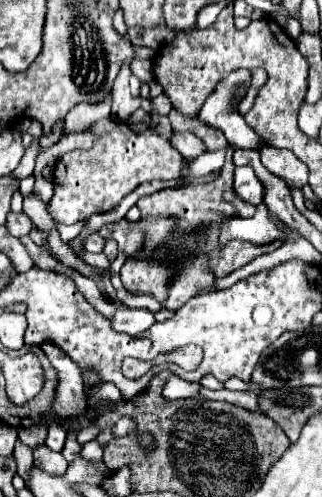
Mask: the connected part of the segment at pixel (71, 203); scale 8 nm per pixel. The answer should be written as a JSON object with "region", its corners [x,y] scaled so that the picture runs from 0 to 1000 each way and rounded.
{"region":[[[329,237],[329,241],[298,245],[286,254],[286,266],[298,266],[311,274],[311,282],[280,302],[224,302],[224,306],[193,314],[193,334],[186,334],[186,322],[174,326],[174,342],[168,342],[168,358],[161,358],[168,394],[149,406],[149,423],[168,439],[168,447],[180,447],[180,451],[236,451],[242,443],[261,443],[261,439],[273,439],[298,427],[348,423],[391,390],[404,390],[441,366],[553,362],[559,358],[571,318],[559,314],[553,302],[540,302],[540,294],[522,282],[478,270],[472,262],[453,262],[453,266],[429,270],[429,266],[410,266],[398,258],[398,249],[354,245],[354,241]]]}

